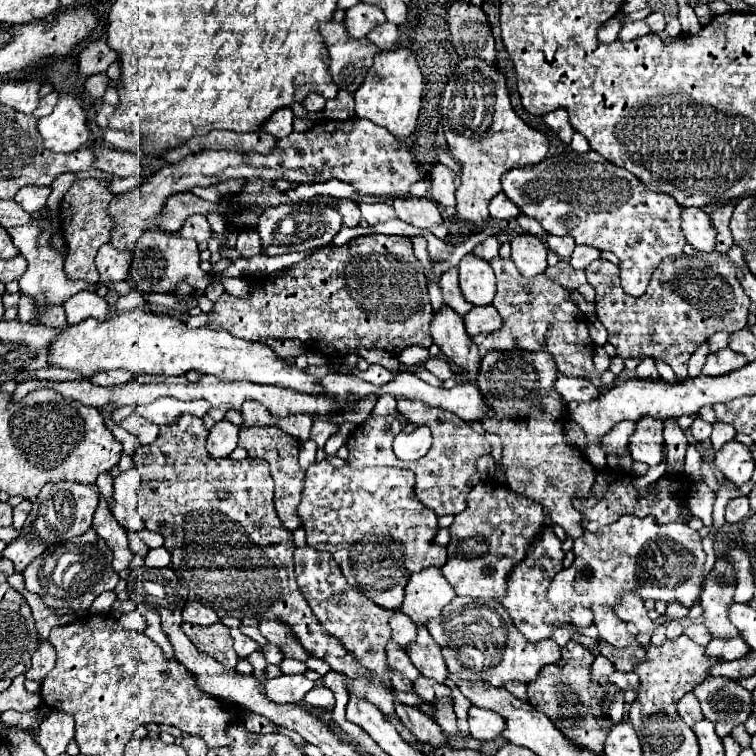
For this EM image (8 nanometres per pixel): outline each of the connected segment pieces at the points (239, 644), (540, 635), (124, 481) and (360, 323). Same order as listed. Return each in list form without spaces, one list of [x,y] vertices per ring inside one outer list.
[[[230,628],[230,634],[232,634],[232,640],[234,640],[234,650],[236,650],[236,654],[238,654],[240,658],[246,658],[246,656],[252,654],[254,650],[258,650],[258,644],[256,644],[252,638],[244,636],[244,634],[240,632],[240,628]]]
[[[550,526],[544,528],[544,532],[540,534],[540,538],[530,546],[526,558],[522,562],[518,562],[510,576],[508,576],[508,594],[500,600],[504,604],[504,608],[508,610],[514,626],[530,640],[530,642],[538,642],[544,638],[550,638],[552,632],[564,624],[564,622],[577,622],[578,627],[589,627],[594,622],[594,615],[591,609],[583,606],[573,606],[572,616],[568,616],[566,608],[554,608],[548,606],[546,602],[546,588],[550,584],[550,580],[554,578],[554,574],[558,574],[558,570],[562,570],[562,558],[564,558],[564,550],[562,550],[562,542],[558,540],[558,536],[552,532]]]
[[[136,468],[122,472],[114,480],[112,514],[122,528],[132,532],[140,532],[144,528],[144,520],[138,514],[138,486],[140,486],[140,476]]]
[[[368,234],[368,236],[358,236],[354,240],[350,240],[348,244],[344,246],[334,246],[334,248],[320,248],[316,252],[312,252],[308,258],[304,258],[302,262],[298,264],[292,264],[288,274],[276,282],[266,282],[266,280],[260,280],[256,282],[256,286],[252,288],[252,298],[250,300],[238,300],[238,298],[232,298],[228,296],[226,292],[214,302],[214,308],[212,312],[208,312],[208,328],[214,328],[214,330],[226,330],[230,334],[234,334],[236,338],[244,338],[244,340],[254,340],[254,342],[260,342],[262,338],[298,338],[300,342],[306,344],[306,348],[312,348],[312,350],[318,350],[318,352],[336,352],[340,356],[346,356],[346,354],[352,354],[354,350],[358,348],[366,348],[366,350],[372,350],[372,348],[378,348],[378,350],[386,350],[394,356],[398,356],[404,348],[408,346],[424,346],[424,348],[430,348],[432,346],[432,338],[428,334],[428,326],[430,326],[430,320],[432,320],[432,304],[430,304],[430,296],[428,296],[428,288],[426,288],[426,276],[424,276],[424,268],[422,264],[416,260],[414,252],[412,252],[412,240],[408,236],[386,236],[386,234]]]

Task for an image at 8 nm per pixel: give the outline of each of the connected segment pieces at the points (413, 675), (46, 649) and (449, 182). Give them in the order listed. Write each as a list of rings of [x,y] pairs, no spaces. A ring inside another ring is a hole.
[[[394,642],[388,644],[388,662],[390,662],[390,668],[392,668],[392,670],[400,672],[400,674],[402,674],[404,678],[408,678],[410,682],[422,676],[420,670],[412,664],[410,656],[408,656],[402,648],[398,648]]]
[[[48,642],[38,644],[38,648],[32,656],[32,668],[26,672],[26,678],[42,682],[42,678],[46,678],[50,674],[50,670],[54,668],[54,662],[56,662],[54,648]]]
[[[432,164],[430,168],[430,192],[442,206],[454,206],[454,178],[456,172],[444,164]]]

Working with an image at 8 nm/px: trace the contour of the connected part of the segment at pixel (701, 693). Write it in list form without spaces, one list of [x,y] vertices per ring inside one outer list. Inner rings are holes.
[[[708,676],[692,690],[702,706],[704,718],[716,724],[720,738],[726,738],[736,724],[752,714],[752,694],[726,676]]]

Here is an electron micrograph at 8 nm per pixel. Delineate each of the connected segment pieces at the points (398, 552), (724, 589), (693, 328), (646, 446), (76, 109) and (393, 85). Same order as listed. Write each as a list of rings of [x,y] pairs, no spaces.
[[[328,460],[316,462],[306,470],[302,502],[298,504],[298,516],[306,530],[306,542],[318,550],[326,550],[334,556],[348,584],[368,596],[374,604],[382,608],[398,608],[404,598],[404,586],[410,574],[424,570],[428,566],[444,566],[448,560],[446,548],[434,542],[438,530],[438,516],[430,512],[414,496],[414,474],[406,468],[364,468],[356,470],[352,466],[334,468]]]
[[[728,554],[716,556],[714,568],[708,572],[704,580],[704,588],[700,594],[700,606],[704,610],[704,626],[712,634],[712,638],[742,638],[736,626],[728,618],[728,610],[734,604],[734,586],[736,572]]]
[[[714,252],[704,254],[704,258],[698,256],[678,256],[678,258],[666,258],[660,262],[656,272],[650,278],[650,284],[646,292],[640,298],[632,298],[624,294],[620,286],[620,270],[616,264],[608,260],[594,260],[586,268],[588,282],[596,288],[596,316],[608,330],[608,342],[616,346],[616,352],[620,358],[646,358],[652,356],[656,360],[666,362],[678,378],[686,378],[686,364],[692,352],[702,344],[708,342],[708,338],[714,332],[734,332],[746,326],[746,318],[752,306],[752,300],[740,290],[740,282],[734,274],[734,266],[730,264],[726,254]]]
[[[654,418],[638,420],[638,428],[630,438],[630,456],[648,466],[658,466],[664,458],[664,422]]]
[[[72,94],[60,96],[54,112],[38,120],[38,132],[52,152],[74,152],[90,140],[86,114]]]
[[[396,48],[378,52],[372,68],[368,70],[362,86],[356,90],[356,116],[368,118],[378,126],[390,130],[396,138],[410,136],[416,130],[416,120],[422,104],[424,78],[416,62],[416,54],[410,48]]]

